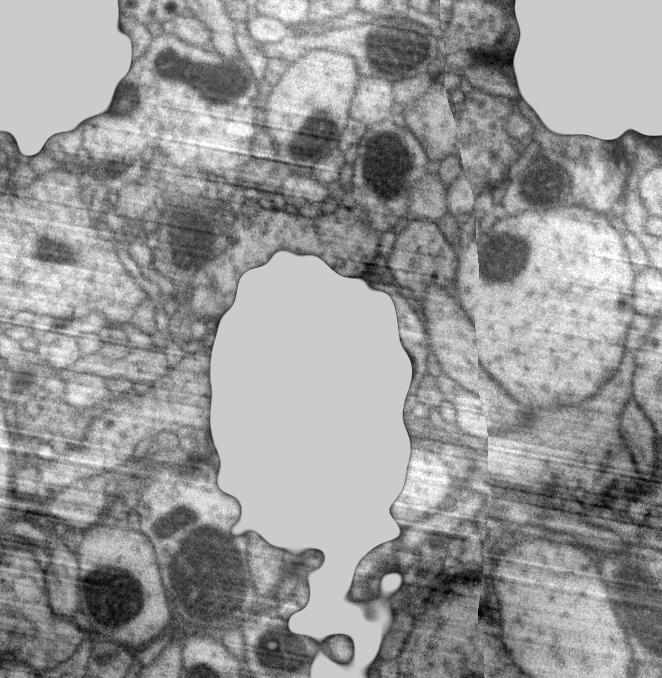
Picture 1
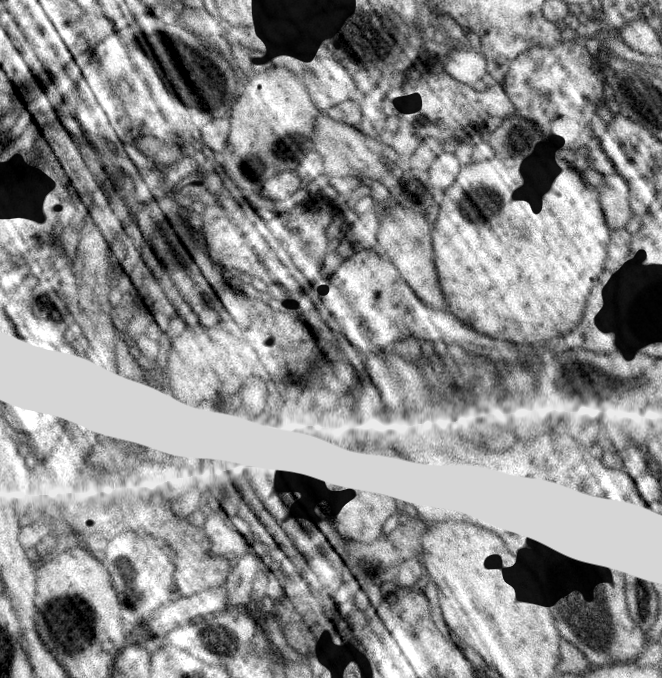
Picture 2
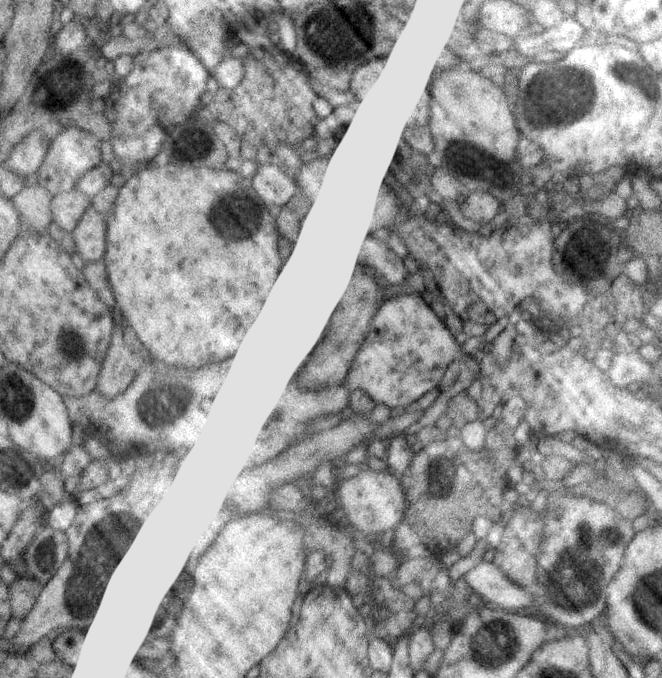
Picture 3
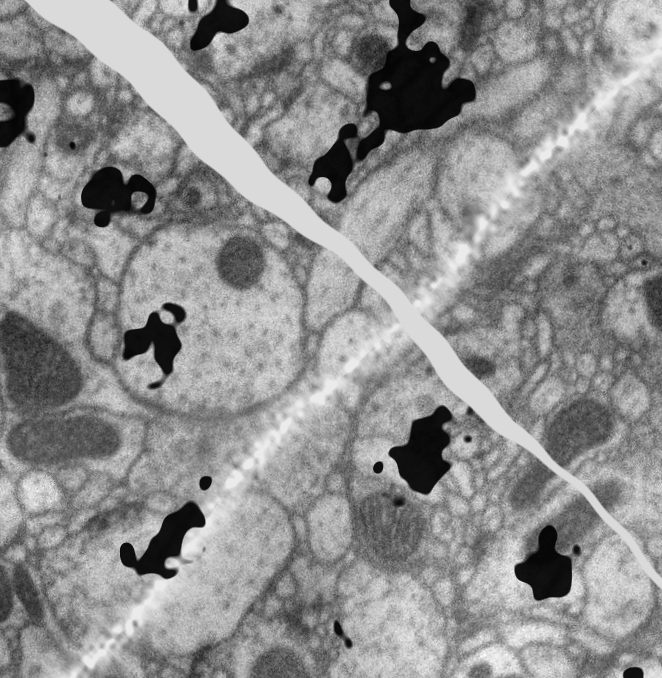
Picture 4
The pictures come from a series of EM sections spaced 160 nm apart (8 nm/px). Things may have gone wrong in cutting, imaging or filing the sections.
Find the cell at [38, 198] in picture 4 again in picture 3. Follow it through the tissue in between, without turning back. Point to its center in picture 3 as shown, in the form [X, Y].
[32, 203]

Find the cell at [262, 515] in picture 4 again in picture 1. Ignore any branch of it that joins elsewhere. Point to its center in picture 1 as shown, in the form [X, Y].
[557, 621]

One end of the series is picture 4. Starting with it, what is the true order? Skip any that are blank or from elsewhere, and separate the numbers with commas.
4, 2, 3, 1

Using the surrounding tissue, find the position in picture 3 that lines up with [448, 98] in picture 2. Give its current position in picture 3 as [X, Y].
[264, 101]

